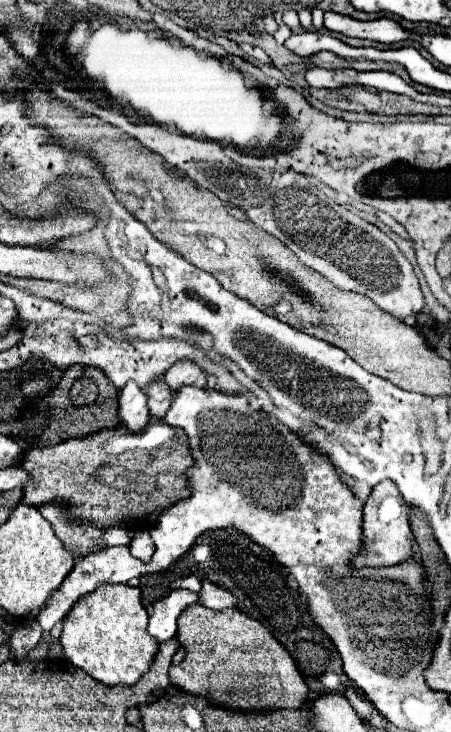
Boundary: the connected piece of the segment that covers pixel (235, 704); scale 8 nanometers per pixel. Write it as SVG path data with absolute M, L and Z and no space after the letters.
M201 604L185 608L177 620L177 640L185 650L185 658L169 668L169 680L183 692L203 696L209 704L239 712L269 712L281 708L301 708L307 698L307 684L295 668L289 652L273 638L273 634L257 620L245 616L237 608L211 610Z

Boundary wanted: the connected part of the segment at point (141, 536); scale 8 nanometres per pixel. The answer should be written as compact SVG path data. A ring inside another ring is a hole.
M147 530L137 532L137 534L133 536L133 540L131 540L129 548L131 548L131 554L133 554L135 558L139 558L141 562L145 562L145 564L147 564L147 560L151 560L153 550L155 550L153 540L151 540L151 536L149 536L149 532L147 532Z

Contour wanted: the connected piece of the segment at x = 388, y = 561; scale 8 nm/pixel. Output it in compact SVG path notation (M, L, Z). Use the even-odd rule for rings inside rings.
M391 480L379 482L363 506L363 540L361 540L361 550L353 558L351 566L353 568L397 566L413 558L415 552L413 552L409 518L411 518L411 508L405 504L397 486Z

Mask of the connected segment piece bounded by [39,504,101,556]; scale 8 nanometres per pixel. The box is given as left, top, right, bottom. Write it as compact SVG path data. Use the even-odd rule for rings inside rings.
M43 504L43 506L39 506L39 512L51 522L57 538L63 544L67 544L67 548L73 554L85 556L89 552L99 550L99 546L95 544L95 538L101 536L101 528L93 528L93 526L83 524L83 522L73 522L71 524L65 518L65 512L63 512L61 504Z

